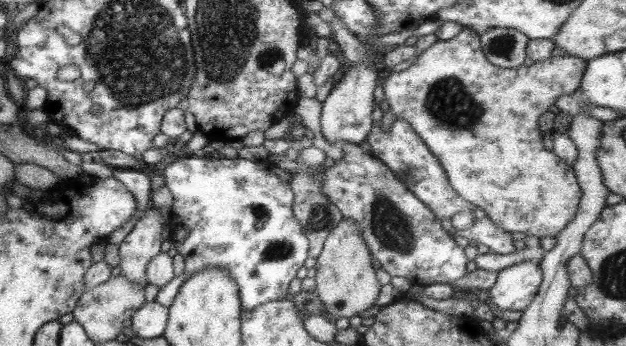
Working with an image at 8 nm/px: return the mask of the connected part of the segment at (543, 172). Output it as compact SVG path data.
M463 27L458 31L458 34L454 35L447 41L436 40L431 46L425 50L419 50L416 54L416 61L412 63L409 68L400 70L398 72L392 72L386 70L382 74L379 80L383 90L383 98L388 103L390 112L394 114L396 119L402 119L410 125L410 128L420 137L420 140L426 145L426 148L433 154L440 163L440 166L447 174L448 183L454 192L463 198L470 205L481 209L487 218L490 218L494 225L504 229L508 233L525 233L531 236L535 236L538 239L545 237L556 237L560 231L562 231L568 223L572 221L572 218L577 214L578 202L580 202L580 185L576 182L574 171L572 171L571 165L567 165L554 156L552 152L544 150L542 142L540 142L540 130L538 130L538 117L544 114L554 104L554 100L562 94L573 93L578 88L583 72L585 70L585 60L573 57L572 55L553 56L551 55L544 60L533 62L529 66L520 65L518 68L505 69L490 64L479 45L479 34Z

